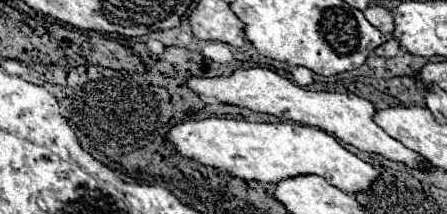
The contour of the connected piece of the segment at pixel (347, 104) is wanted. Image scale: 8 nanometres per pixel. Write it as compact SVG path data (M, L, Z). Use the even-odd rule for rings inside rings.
M265 67L237 69L229 77L189 77L185 85L201 97L213 97L221 103L249 109L255 113L267 113L267 115L275 115L275 117L285 119L285 121L295 121L301 125L319 127L321 131L335 135L343 143L349 143L349 145L353 145L361 151L367 151L367 153L379 153L387 159L405 163L409 167L427 165L427 161L423 161L421 155L403 147L399 141L389 137L373 121L373 115L375 115L373 103L369 103L353 93L309 91L309 89L303 89L303 87L291 83L287 77L283 77L271 69L265 69Z

